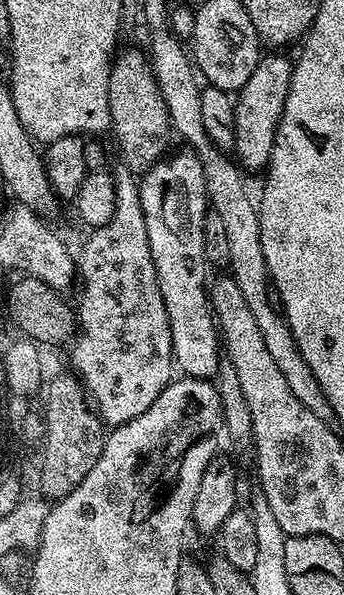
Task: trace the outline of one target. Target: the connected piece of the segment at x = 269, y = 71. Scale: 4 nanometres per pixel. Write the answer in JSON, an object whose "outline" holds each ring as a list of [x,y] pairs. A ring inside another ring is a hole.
{"outline":[[[271,52],[268,58],[267,55],[260,57],[257,68],[253,70],[253,76],[249,76],[246,84],[237,91],[235,98],[235,149],[233,154],[240,167],[247,172],[250,172],[250,170],[262,171],[268,160],[271,159],[277,128],[283,115],[285,100],[289,96],[289,84],[291,83],[291,71],[293,69],[292,59],[290,57],[287,59],[283,54],[286,53]]]}

